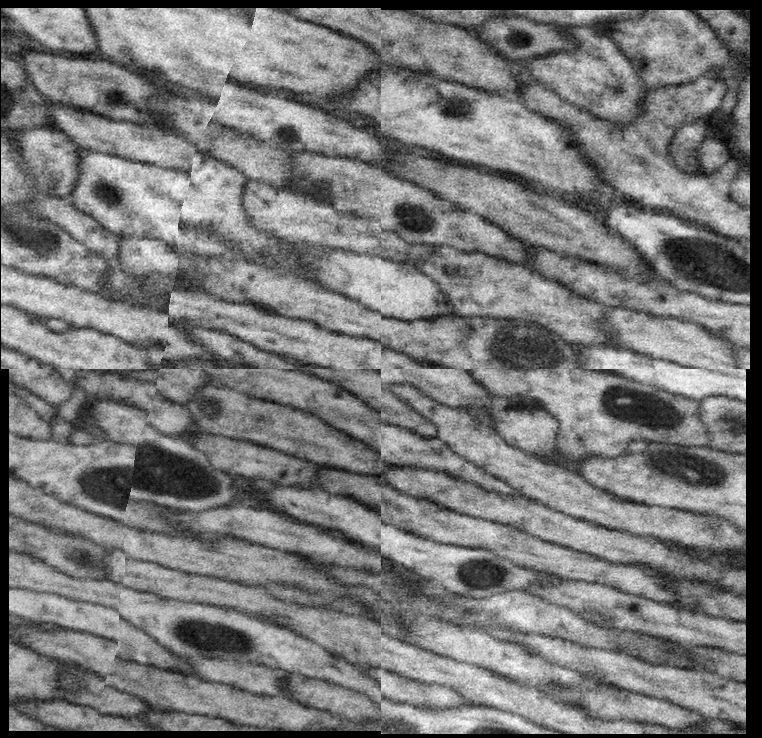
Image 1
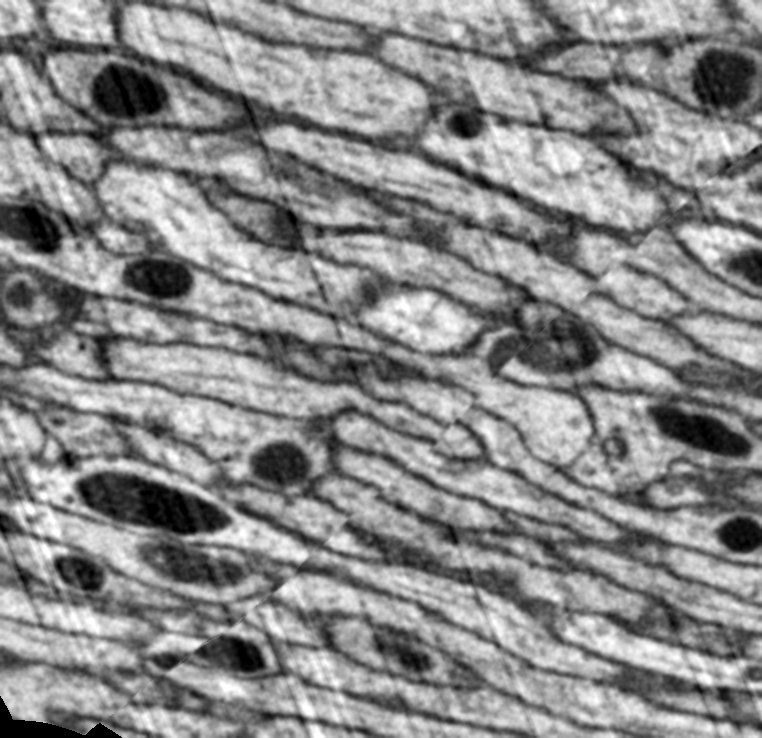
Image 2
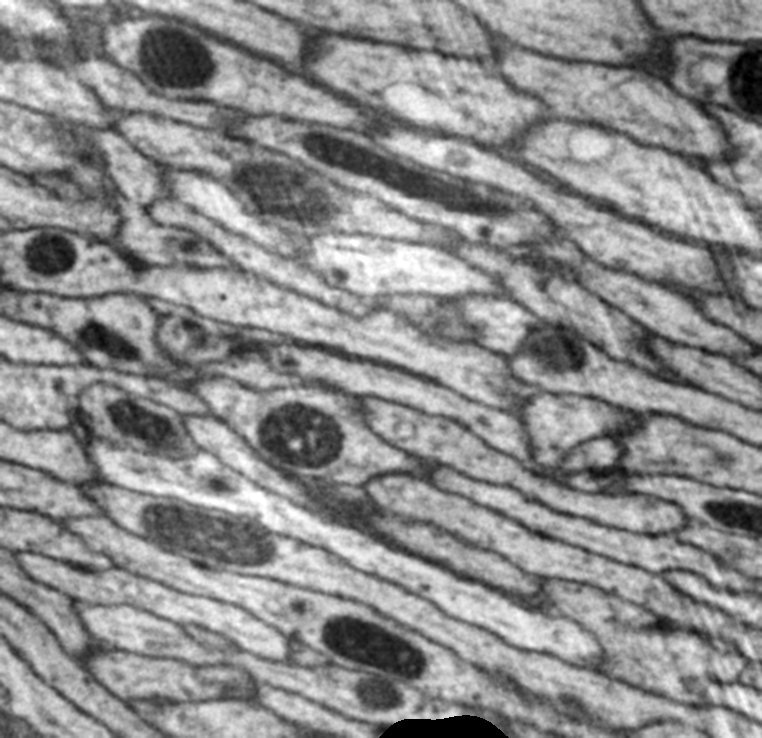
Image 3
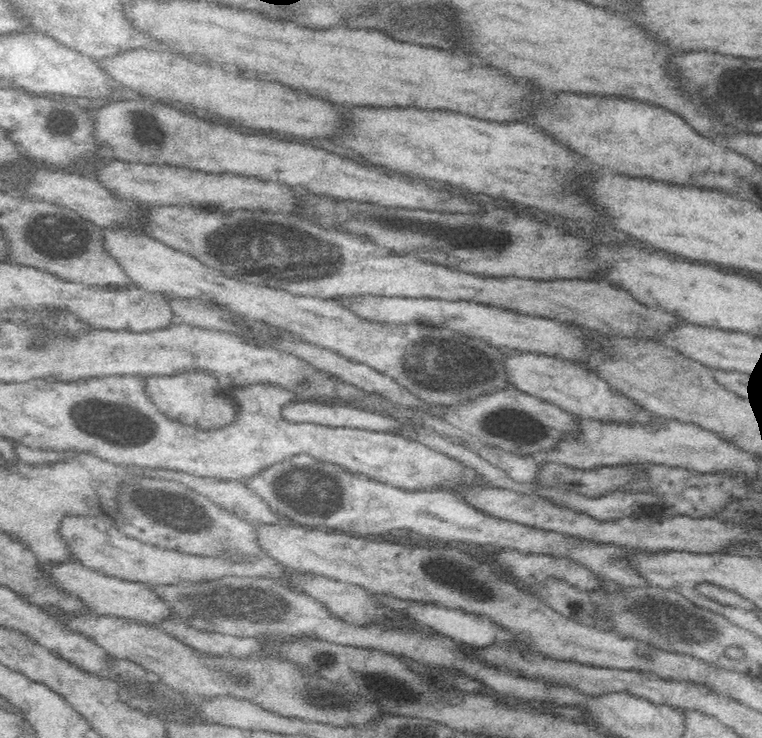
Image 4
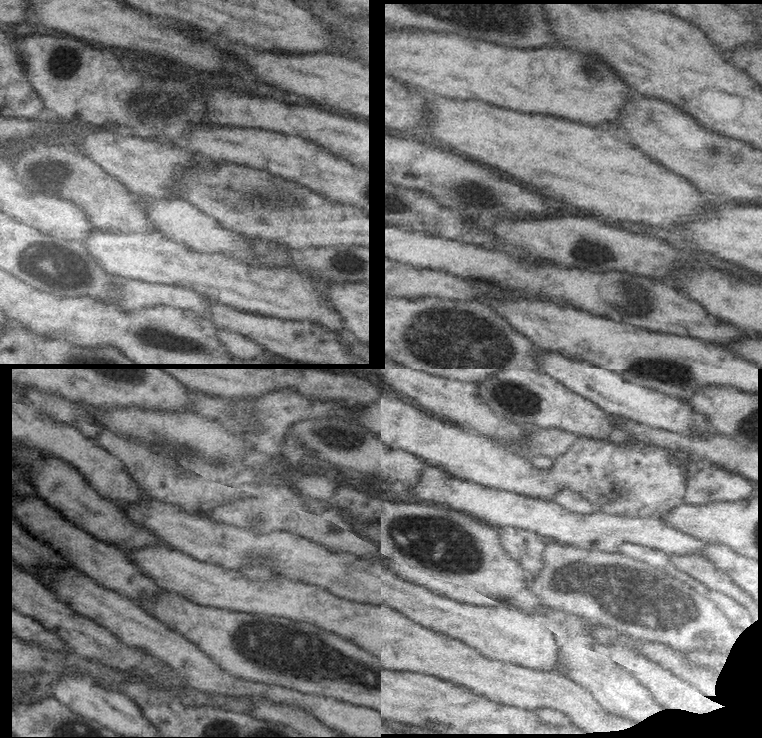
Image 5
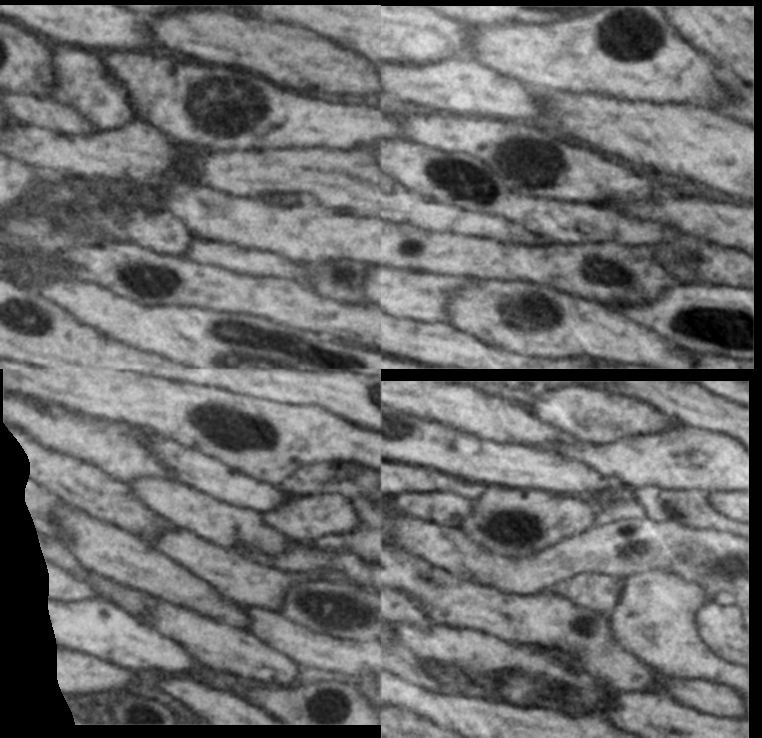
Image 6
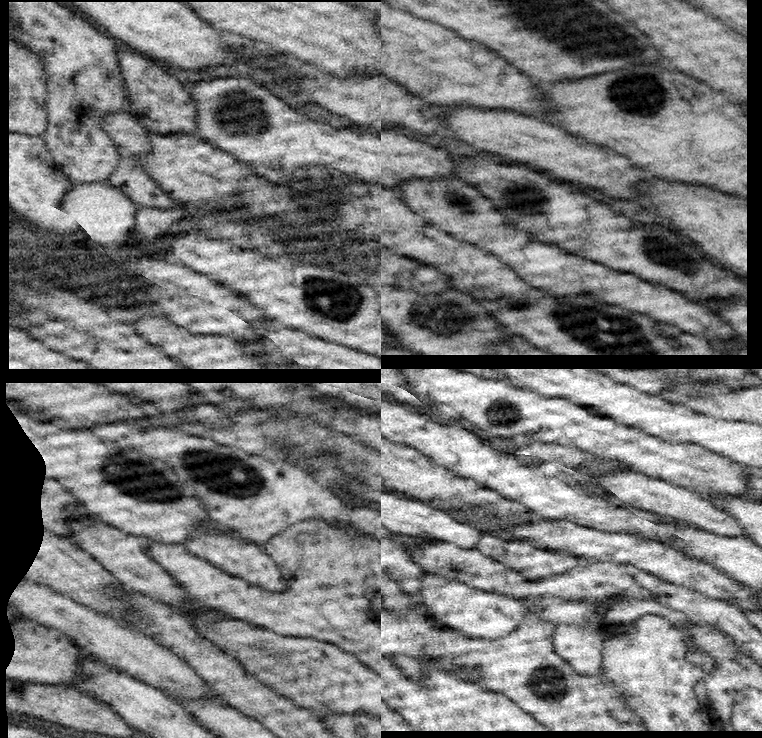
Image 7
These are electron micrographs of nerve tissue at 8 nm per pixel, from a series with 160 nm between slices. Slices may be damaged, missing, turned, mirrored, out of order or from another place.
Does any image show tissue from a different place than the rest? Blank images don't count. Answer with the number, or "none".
none

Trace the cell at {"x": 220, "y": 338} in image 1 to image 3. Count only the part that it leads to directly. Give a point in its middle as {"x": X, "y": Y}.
{"x": 451, "y": 442}

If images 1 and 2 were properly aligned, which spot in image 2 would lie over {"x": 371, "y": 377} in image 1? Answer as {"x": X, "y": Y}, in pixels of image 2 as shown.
{"x": 347, "y": 406}

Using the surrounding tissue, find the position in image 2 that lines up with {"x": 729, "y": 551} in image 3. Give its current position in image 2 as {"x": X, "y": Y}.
{"x": 744, "y": 537}

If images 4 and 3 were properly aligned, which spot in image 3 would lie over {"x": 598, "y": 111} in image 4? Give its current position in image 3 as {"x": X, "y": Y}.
{"x": 636, "y": 92}

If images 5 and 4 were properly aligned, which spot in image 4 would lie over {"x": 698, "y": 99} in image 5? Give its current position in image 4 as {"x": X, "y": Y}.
{"x": 689, "y": 111}

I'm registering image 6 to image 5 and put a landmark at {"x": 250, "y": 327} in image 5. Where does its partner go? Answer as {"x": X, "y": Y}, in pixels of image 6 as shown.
{"x": 326, "y": 318}

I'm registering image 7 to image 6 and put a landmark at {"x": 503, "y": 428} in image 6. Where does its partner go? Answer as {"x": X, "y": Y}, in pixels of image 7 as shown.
{"x": 494, "y": 473}

